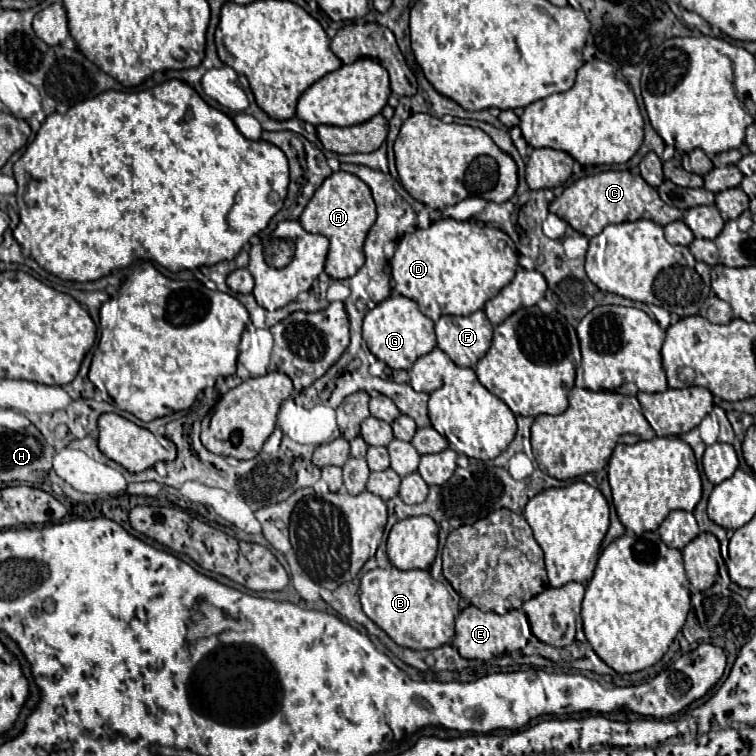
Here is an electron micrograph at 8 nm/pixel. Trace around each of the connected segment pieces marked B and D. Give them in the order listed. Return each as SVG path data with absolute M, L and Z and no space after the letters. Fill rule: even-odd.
M395 566L375 568L363 574L359 596L363 612L399 646L411 650L433 650L449 644L455 634L453 628L459 614L457 602L441 582L431 578L429 570L403 572Z
M441 218L427 230L415 228L407 232L395 248L391 258L395 288L415 300L419 310L431 320L439 320L443 314L467 316L481 310L515 276L517 252L509 236L500 229L477 223L480 222L474 219L459 222Z

